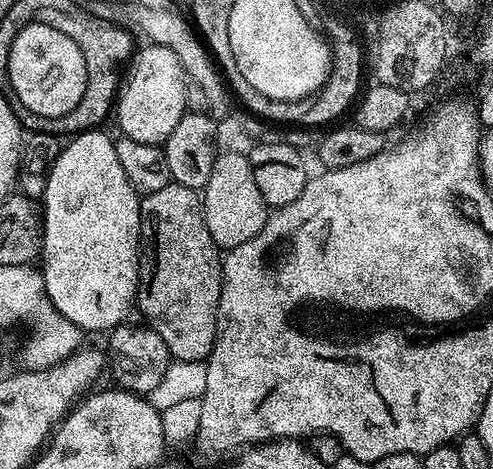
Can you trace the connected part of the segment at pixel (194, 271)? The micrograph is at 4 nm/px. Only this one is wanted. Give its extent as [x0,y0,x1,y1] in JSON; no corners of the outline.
[135,182,223,361]

